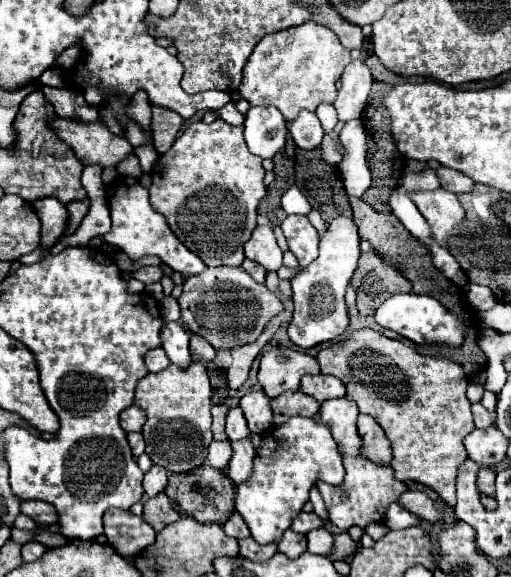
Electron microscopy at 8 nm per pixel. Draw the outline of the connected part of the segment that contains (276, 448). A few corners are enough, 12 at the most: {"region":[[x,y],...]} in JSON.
{"region":[[269,428],[235,508],[277,544],[323,480],[345,468],[331,430]]}

